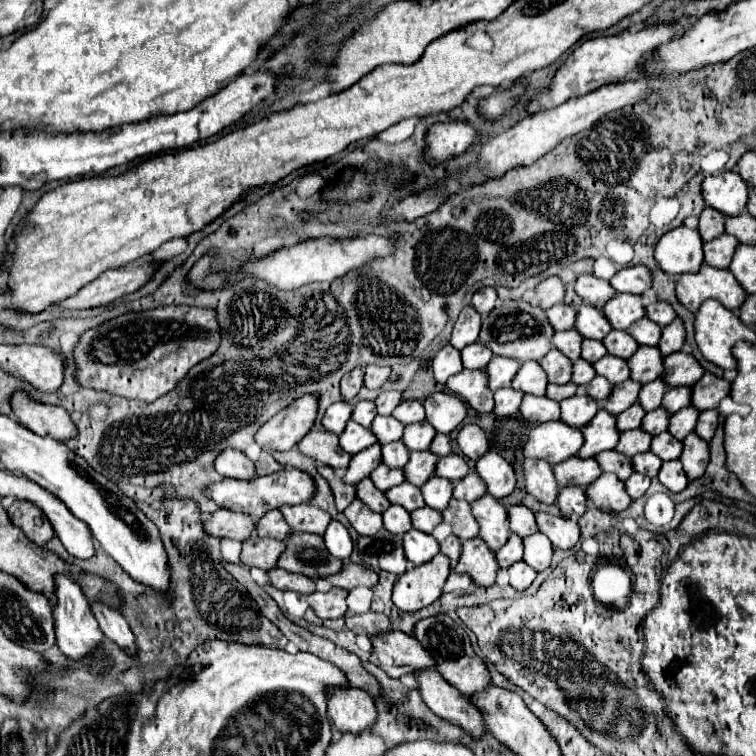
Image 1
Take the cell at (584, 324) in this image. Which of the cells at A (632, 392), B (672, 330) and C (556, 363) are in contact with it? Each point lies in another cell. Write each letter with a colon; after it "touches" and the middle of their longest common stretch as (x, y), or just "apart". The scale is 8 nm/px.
A: apart
B: apart
C: apart

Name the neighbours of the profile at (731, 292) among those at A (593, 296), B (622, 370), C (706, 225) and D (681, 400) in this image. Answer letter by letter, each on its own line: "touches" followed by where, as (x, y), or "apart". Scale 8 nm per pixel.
A: apart
B: apart
C: apart
D: apart

